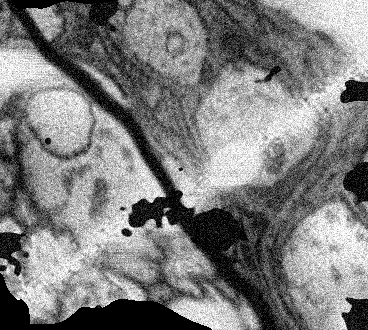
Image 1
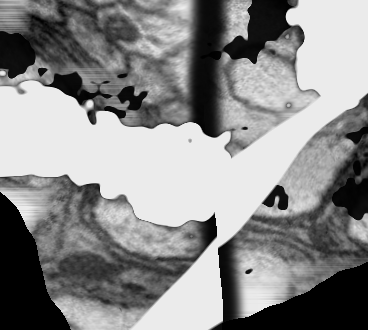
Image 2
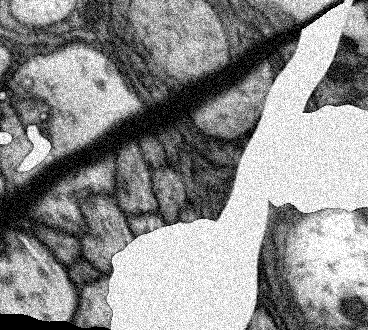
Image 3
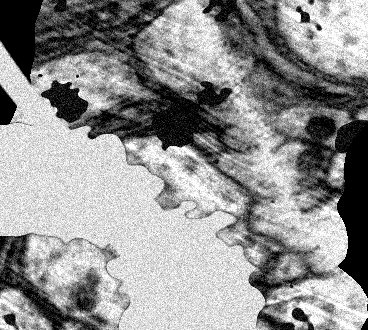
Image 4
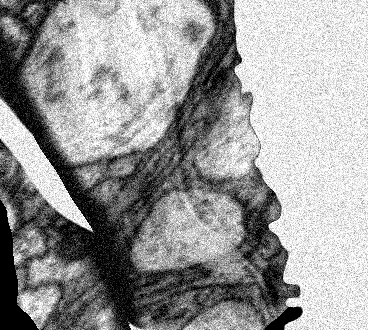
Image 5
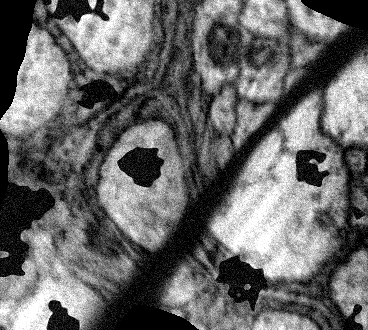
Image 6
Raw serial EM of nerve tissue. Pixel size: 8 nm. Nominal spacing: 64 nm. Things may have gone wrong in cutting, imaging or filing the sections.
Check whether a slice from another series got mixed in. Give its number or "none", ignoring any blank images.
none

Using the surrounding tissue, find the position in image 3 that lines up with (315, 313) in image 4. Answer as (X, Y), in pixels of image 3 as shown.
(32, 286)

